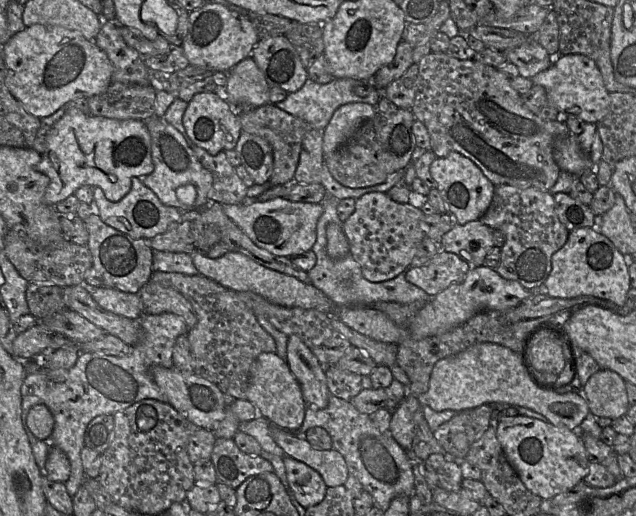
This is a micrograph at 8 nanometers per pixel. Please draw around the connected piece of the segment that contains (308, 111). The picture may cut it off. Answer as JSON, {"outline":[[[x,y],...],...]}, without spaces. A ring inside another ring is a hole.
{"outline":[[[309,78],[301,89],[296,92],[288,93],[286,99],[276,103],[276,106],[308,122],[313,129],[324,130],[334,112],[344,104],[361,102],[368,103],[375,107],[380,99],[378,92],[382,91],[372,85],[372,82],[364,82],[349,78],[334,78],[327,84],[319,84]]]}

